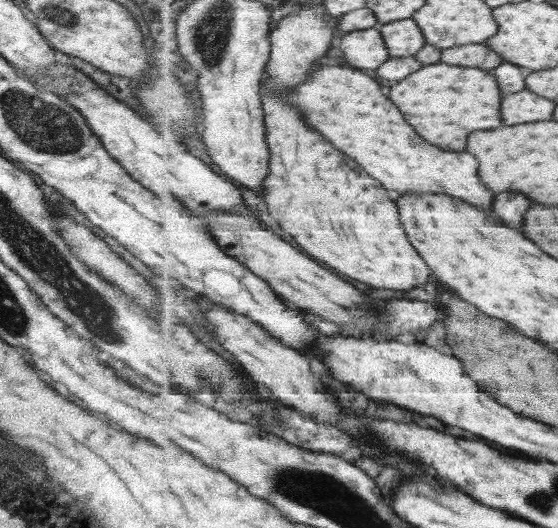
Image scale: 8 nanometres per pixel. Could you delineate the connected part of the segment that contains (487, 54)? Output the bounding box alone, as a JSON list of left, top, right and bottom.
[443,43,505,69]

